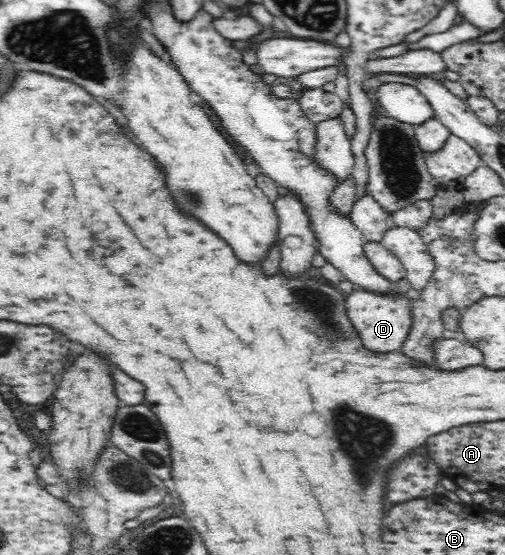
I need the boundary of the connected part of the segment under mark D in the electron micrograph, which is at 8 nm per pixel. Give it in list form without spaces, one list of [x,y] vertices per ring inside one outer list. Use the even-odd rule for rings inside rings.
[[[362,289],[346,294],[344,305],[350,326],[362,339],[362,345],[374,353],[398,352],[412,325],[411,310],[405,295],[384,296]]]

